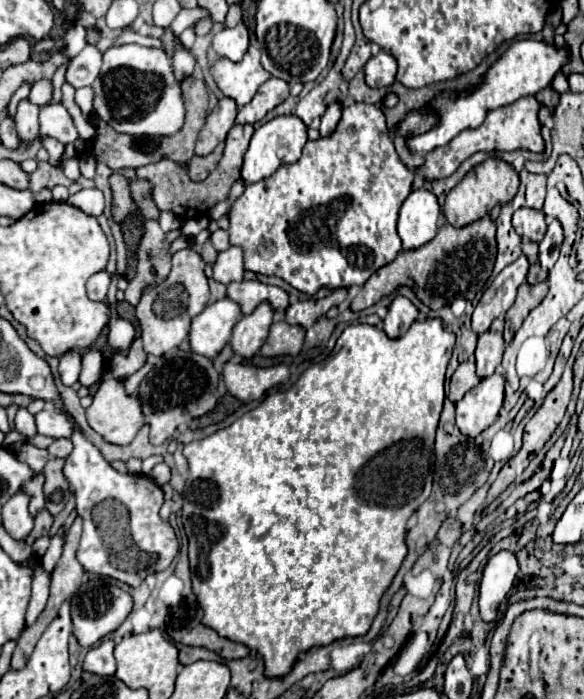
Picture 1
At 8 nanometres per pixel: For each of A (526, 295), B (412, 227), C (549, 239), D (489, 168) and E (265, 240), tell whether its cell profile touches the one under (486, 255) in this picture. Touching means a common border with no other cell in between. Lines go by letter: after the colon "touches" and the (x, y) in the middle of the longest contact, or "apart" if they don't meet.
A: apart
B: touches (422, 244)
C: apart
D: touches (467, 223)
E: touches (379, 269)

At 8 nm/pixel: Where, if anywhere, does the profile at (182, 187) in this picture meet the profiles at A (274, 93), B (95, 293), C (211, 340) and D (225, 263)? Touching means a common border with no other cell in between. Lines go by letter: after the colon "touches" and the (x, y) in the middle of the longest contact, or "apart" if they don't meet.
A: touches (243, 124)
B: apart
C: apart
D: apart

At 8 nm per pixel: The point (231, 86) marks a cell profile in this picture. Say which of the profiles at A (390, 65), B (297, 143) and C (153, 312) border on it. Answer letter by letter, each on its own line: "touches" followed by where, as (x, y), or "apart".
A: apart
B: apart
C: apart

